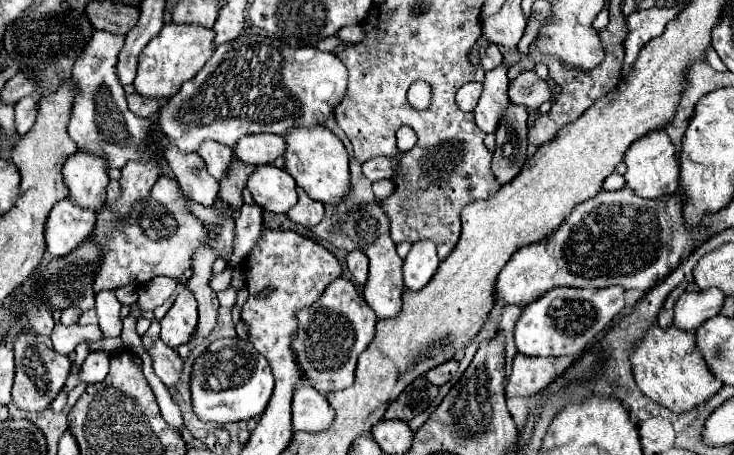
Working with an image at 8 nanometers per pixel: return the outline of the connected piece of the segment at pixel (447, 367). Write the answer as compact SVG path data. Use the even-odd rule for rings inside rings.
M450 359L450 361L446 361L446 363L442 363L442 365L434 367L434 369L430 369L430 371L426 373L426 379L428 379L430 383L436 383L436 385L440 387L440 385L444 385L456 371L458 371L458 361L456 361L456 359Z

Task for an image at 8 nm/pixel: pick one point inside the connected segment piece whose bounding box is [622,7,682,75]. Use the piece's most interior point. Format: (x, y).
(643, 25)

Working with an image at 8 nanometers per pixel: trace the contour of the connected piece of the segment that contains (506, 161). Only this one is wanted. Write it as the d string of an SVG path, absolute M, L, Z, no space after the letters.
M510 105L496 131L496 153L492 171L500 185L510 183L526 161L526 131L528 113L522 105Z

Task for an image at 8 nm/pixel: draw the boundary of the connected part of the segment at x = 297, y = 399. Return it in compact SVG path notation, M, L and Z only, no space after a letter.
M300 385L292 397L292 427L294 431L324 431L330 427L334 411L326 397L310 385Z

